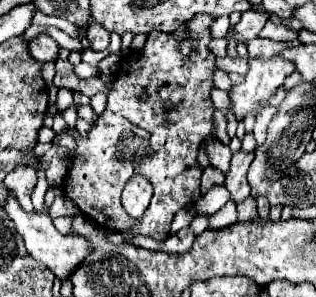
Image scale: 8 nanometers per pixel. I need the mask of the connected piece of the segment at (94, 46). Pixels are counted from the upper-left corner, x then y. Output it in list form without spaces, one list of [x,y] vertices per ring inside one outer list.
[[[89,20],[89,32],[87,32],[87,40],[91,42],[91,50],[107,50],[109,46],[109,32],[97,24],[97,20]]]

